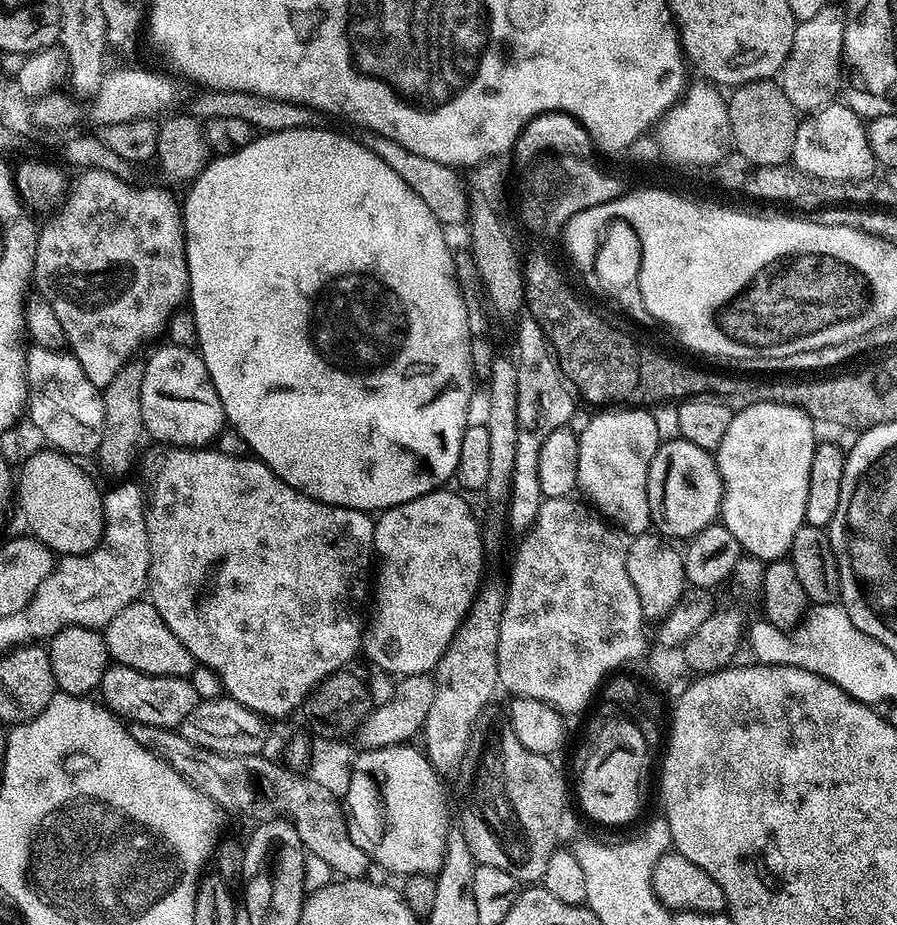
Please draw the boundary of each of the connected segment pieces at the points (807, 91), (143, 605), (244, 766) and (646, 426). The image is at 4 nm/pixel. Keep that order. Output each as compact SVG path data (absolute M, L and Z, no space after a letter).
M829 4L814 14L813 18L797 23L794 43L780 71L780 85L796 110L811 114L835 101L844 75L844 38L847 28L843 7Z
M141 598L135 604L126 606L102 629L104 641L108 647L108 655L115 663L130 666L130 670L138 670L151 676L183 676L191 677L198 666L192 659L190 650L178 642L174 630L162 622L162 614L147 599Z
M132 722L127 725L127 730L134 738L134 742L138 742L138 746L150 750L150 754L154 754L158 759L165 760L183 780L190 782L202 794L206 794L206 798L213 800L217 808L225 813L233 812L236 816L245 816L246 819L252 820L251 822L263 822L277 818L290 821L298 830L298 838L302 838L305 853L309 857L317 856L326 867L333 868L340 875L337 877L360 878L365 875L364 871L370 868L367 854L358 850L358 846L354 846L354 842L350 838L345 809L338 803L338 798L312 780L311 775L295 776L290 769L283 768L283 763L267 760L262 755L223 756L214 754L205 748L195 748L190 742L186 742L186 738L180 736L179 731L171 728L159 728Z
M616 406L611 410L597 411L592 417L590 426L579 434L579 438L578 488L581 493L584 491L588 495L587 503L603 519L615 525L621 533L632 538L645 535L652 528L648 501L648 471L650 462L662 443L658 426L654 426L651 411L644 406Z

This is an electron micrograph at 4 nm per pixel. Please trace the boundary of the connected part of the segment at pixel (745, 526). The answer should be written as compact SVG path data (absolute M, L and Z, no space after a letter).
M775 399L760 400L756 404L748 404L733 415L730 427L726 430L726 435L723 436L722 442L717 446L714 453L720 477L724 483L724 502L720 506L722 522L728 527L730 534L734 534L734 538L738 538L741 549L747 555L749 552L750 555L757 556L760 562L771 562L787 557L792 551L794 534L798 534L798 530L805 524L806 490L810 490L810 466L812 465L812 459L816 453L816 445L818 443L818 437L816 437L816 432L812 427L814 427L812 417L804 413L802 409L795 408L792 404L777 402Z

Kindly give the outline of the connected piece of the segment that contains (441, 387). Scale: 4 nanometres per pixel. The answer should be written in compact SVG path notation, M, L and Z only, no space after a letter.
M327 127L266 132L257 135L246 146L242 146L242 150L231 152L228 156L216 156L209 159L207 166L196 175L195 180L187 185L188 193L184 198L182 196L184 249L188 263L187 299L190 301L196 323L195 347L214 382L214 390L222 402L225 421L231 428L238 430L238 434L242 434L251 455L262 461L275 476L282 478L282 482L286 482L297 492L306 494L318 502L353 508L369 514L379 514L386 508L402 506L402 502L410 502L414 498L422 498L432 491L443 489L445 487L444 480L451 481L453 479L458 466L458 449L462 447L462 434L470 423L468 407L472 404L472 384L474 385L472 367L470 366L470 346L474 337L470 334L466 322L466 302L462 298L460 287L456 281L456 271L452 261L454 252L453 249L448 249L448 240L444 237L445 225L441 224L438 218L434 218L430 206L426 206L426 202L422 202L422 198L418 198L418 194L414 194L414 190L410 190L410 186L406 186L406 182L402 182L402 178L398 178L398 174L394 174L394 170L390 170L390 166L386 166L386 162L382 162L382 158L378 158L378 154L371 152L359 139L351 140L350 137L343 136L340 132L332 131L331 127Z

